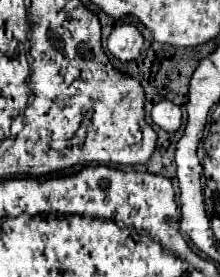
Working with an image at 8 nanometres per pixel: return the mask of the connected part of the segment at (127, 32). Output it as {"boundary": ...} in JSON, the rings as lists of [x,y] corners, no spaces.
{"boundary":[[[116,25],[108,37],[108,51],[120,61],[132,61],[140,55],[142,35],[134,25]]]}

